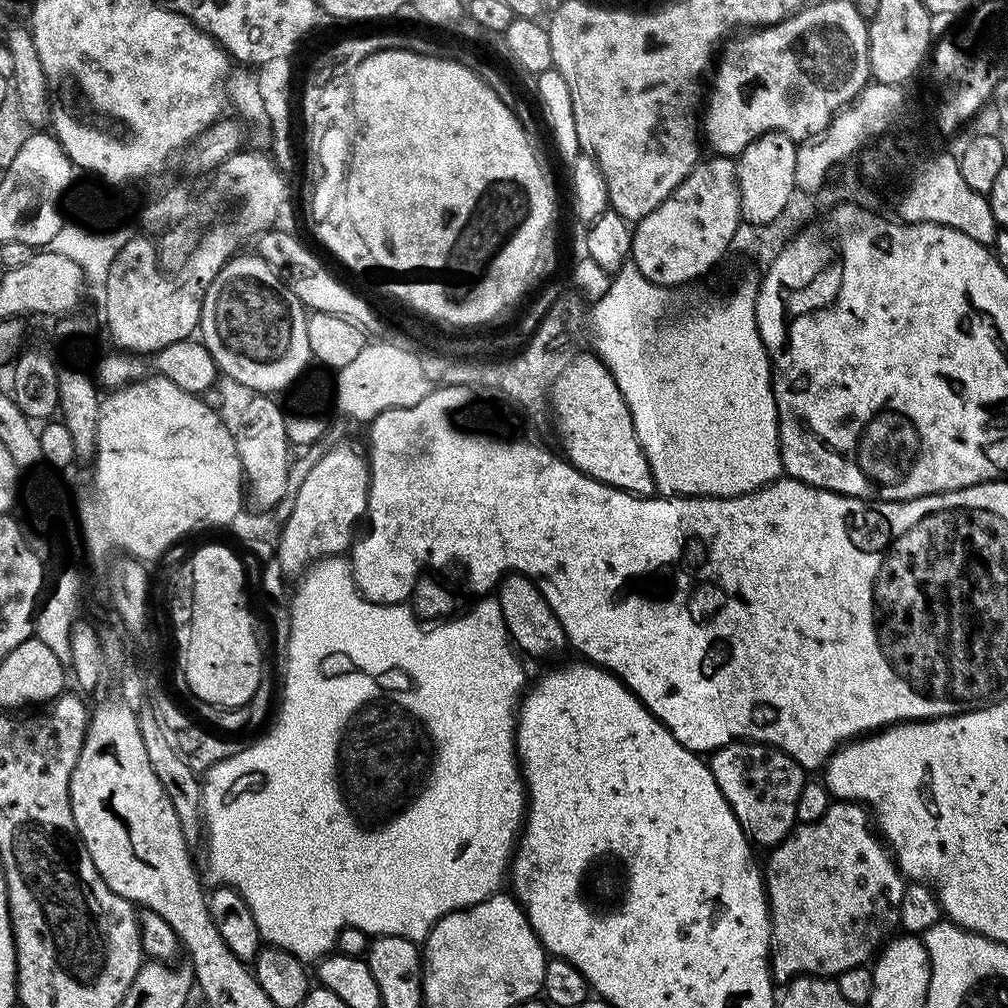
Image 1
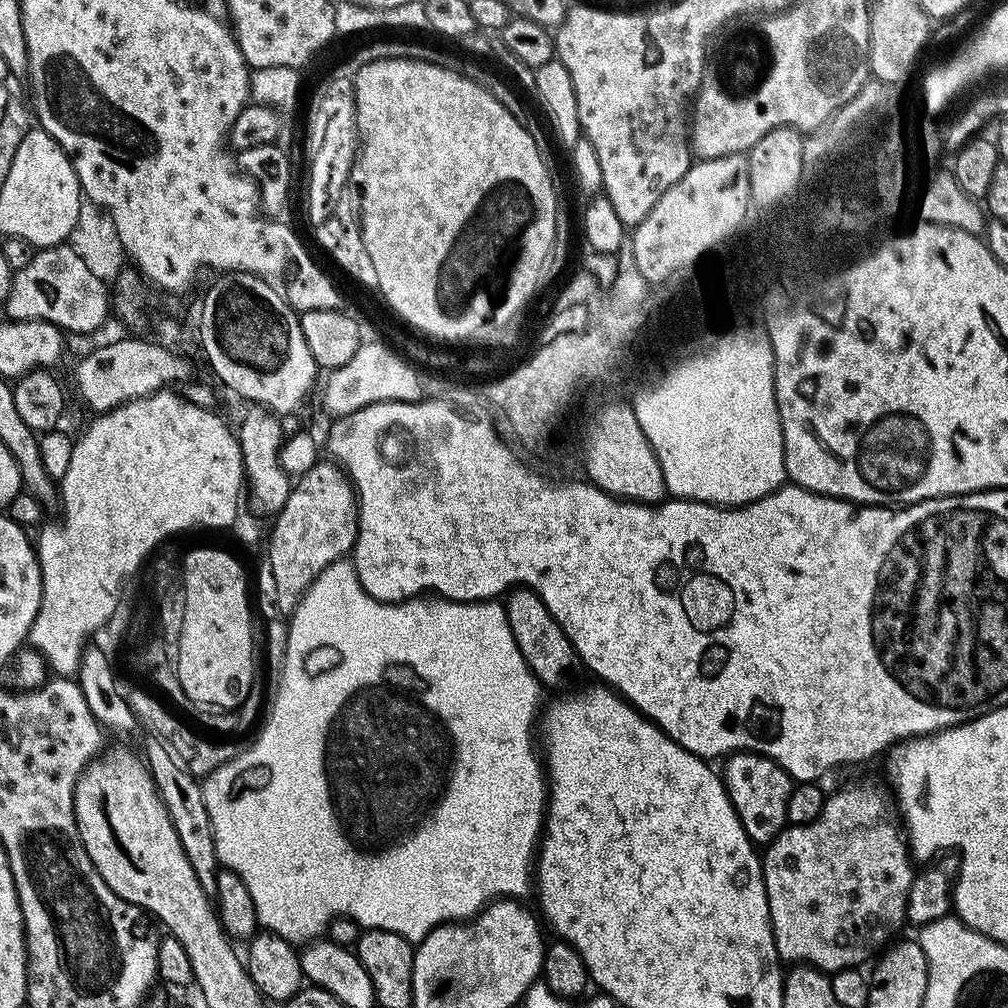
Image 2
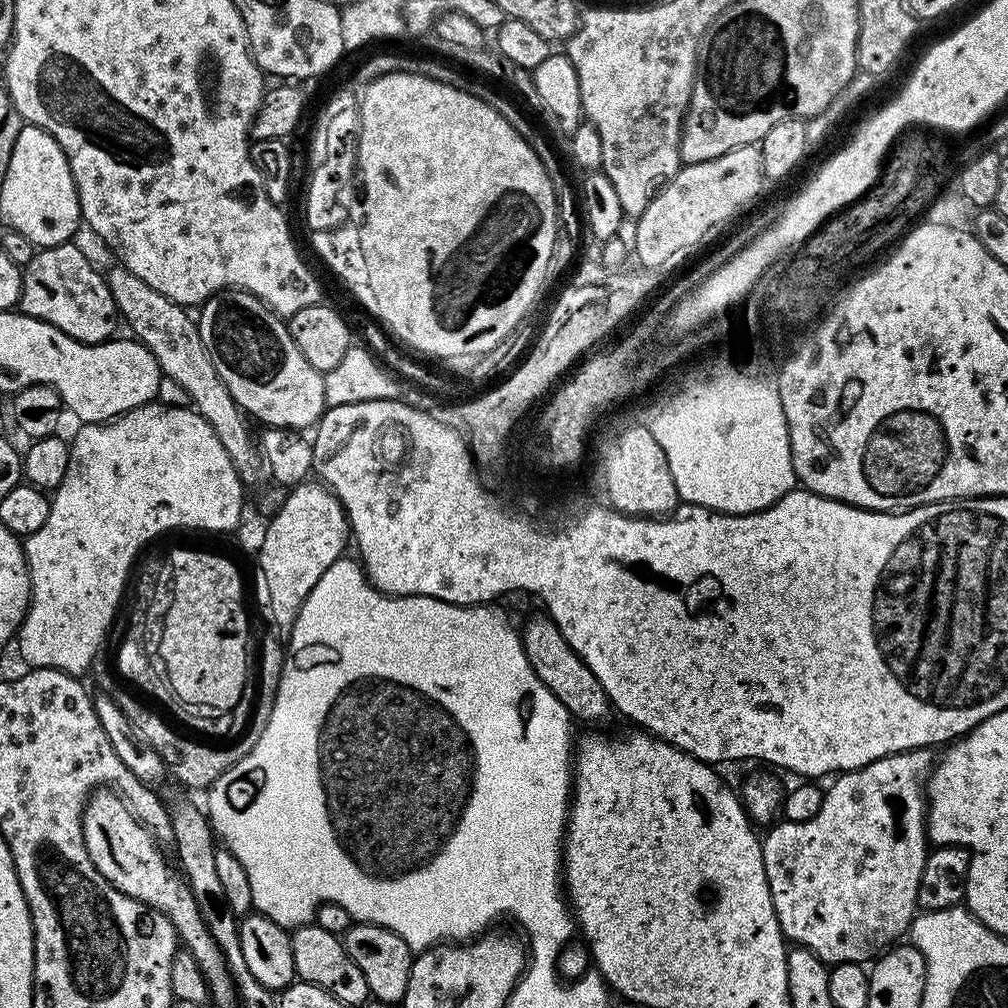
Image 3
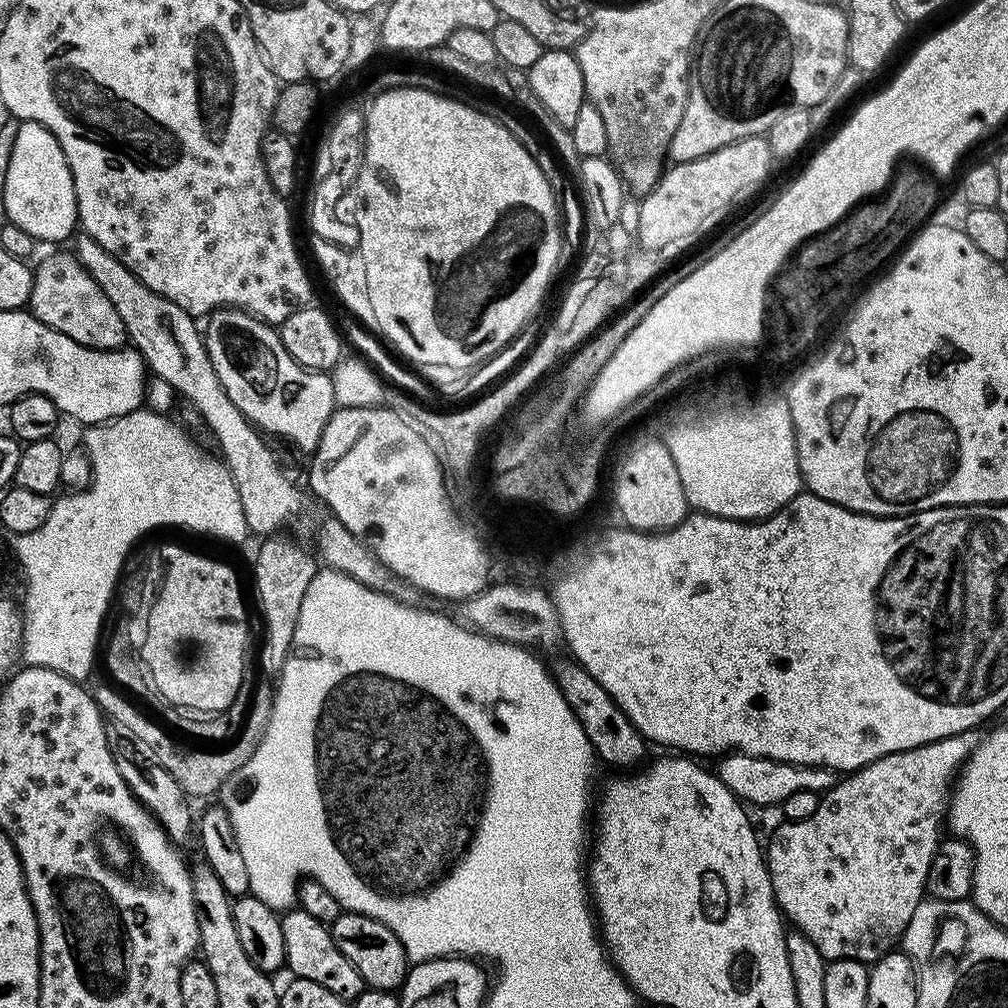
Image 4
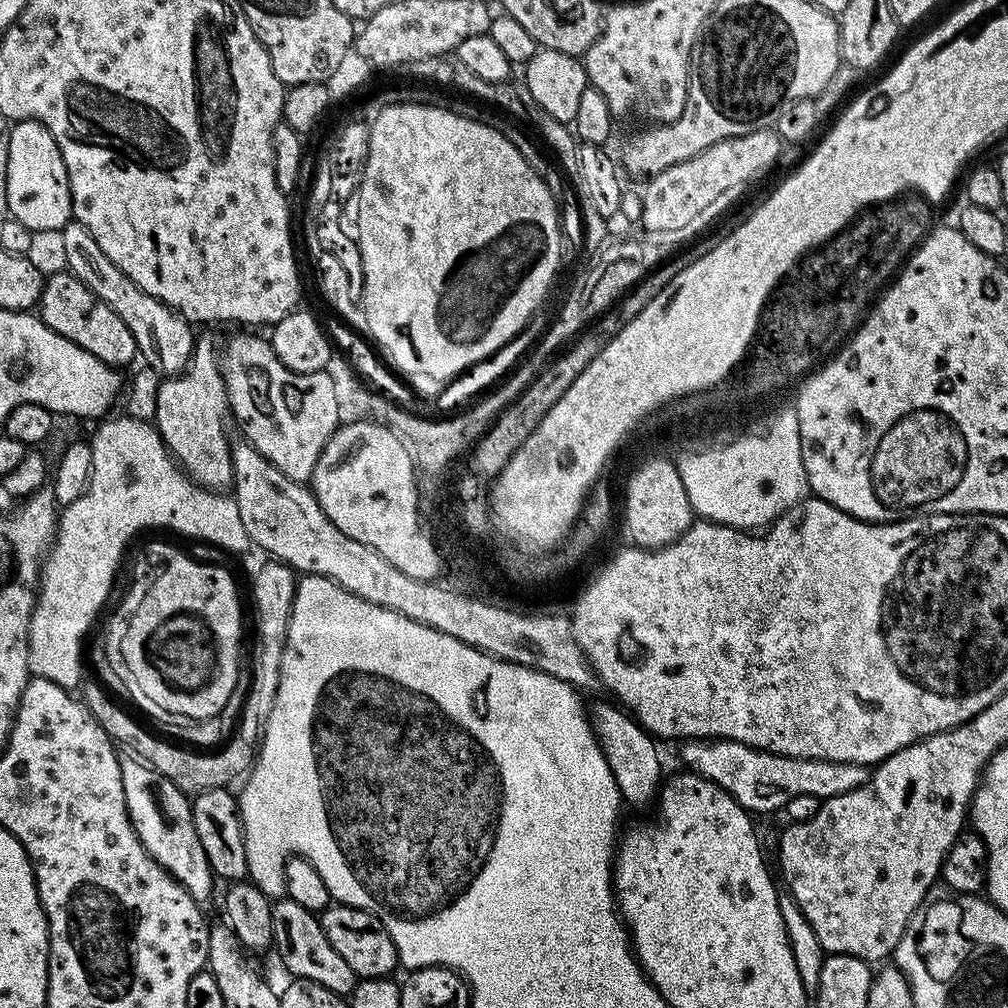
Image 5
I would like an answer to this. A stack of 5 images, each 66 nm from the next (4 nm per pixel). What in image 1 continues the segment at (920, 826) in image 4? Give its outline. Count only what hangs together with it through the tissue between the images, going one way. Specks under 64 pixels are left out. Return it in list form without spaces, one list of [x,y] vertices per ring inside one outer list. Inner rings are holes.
[[[829,803],[826,814],[822,814],[818,822],[799,825],[767,856],[768,865],[763,865],[762,875],[768,914],[772,917],[770,963],[773,981],[787,982],[796,976],[841,976],[846,970],[867,965],[890,934],[897,931],[906,880],[900,875],[892,853],[874,831],[869,813],[861,805]]]

